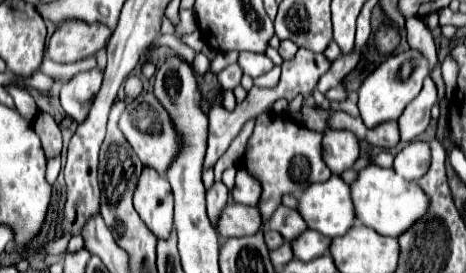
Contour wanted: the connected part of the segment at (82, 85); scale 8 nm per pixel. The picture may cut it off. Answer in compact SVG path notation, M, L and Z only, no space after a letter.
M94 67L90 71L82 71L74 75L70 81L62 83L60 87L60 103L64 111L78 123L82 123L88 117L90 105L94 103L94 97L100 91L104 73Z

